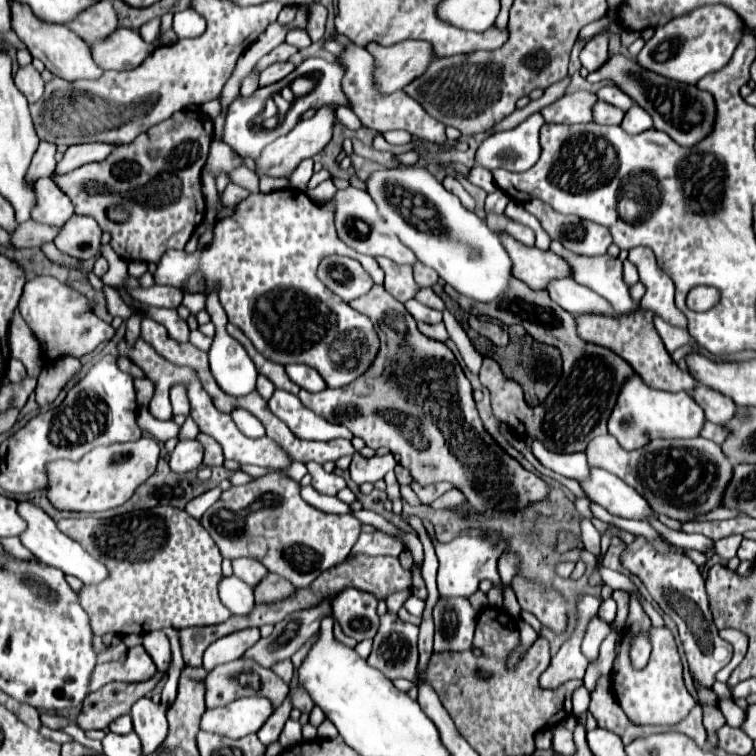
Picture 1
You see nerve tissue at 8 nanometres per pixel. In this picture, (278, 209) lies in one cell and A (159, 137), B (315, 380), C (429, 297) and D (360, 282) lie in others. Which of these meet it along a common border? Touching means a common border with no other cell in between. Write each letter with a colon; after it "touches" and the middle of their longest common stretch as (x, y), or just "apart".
A: touches (168, 250)
B: touches (310, 367)
C: apart
D: touches (324, 284)

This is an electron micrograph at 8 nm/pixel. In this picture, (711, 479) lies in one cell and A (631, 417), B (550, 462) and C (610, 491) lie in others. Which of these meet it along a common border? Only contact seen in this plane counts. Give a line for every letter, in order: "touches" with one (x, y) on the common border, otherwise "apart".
A: touches (648, 442)
B: touches (586, 459)
C: touches (627, 484)

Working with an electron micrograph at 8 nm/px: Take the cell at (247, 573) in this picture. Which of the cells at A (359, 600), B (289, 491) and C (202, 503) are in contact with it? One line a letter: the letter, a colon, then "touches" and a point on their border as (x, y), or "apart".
A: apart
B: touches (253, 558)
C: apart

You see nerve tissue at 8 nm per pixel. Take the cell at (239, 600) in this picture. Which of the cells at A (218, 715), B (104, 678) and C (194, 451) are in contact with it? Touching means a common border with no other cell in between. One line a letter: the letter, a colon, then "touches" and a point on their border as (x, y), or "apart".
A: apart
B: apart
C: apart

